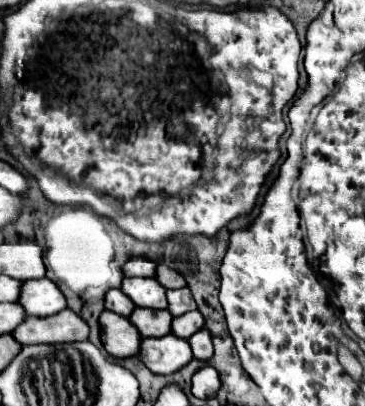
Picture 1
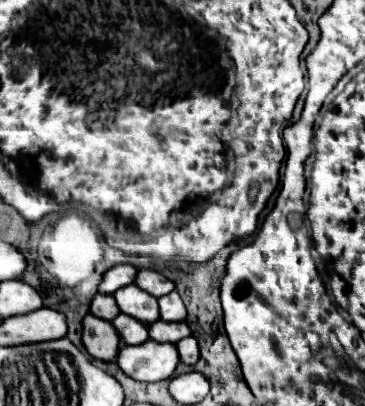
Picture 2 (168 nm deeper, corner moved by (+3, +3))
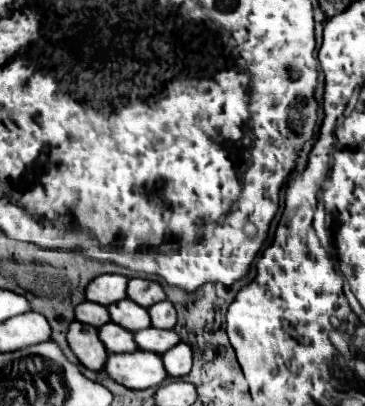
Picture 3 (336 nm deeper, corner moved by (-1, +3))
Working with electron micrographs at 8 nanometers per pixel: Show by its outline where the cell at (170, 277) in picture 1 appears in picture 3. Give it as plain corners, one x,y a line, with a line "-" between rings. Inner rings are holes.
130,278
126,292
128,292
128,298
132,298
134,302
138,302
140,306
146,306
146,308
150,308
152,304
156,304
160,300
166,300
162,284
156,280

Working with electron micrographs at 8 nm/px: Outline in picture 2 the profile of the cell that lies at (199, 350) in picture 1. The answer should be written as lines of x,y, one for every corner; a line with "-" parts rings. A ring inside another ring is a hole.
194,336
182,338
180,342
176,342
176,348
178,348
178,354
180,354
180,362
190,364
190,366
194,366
198,362
200,354
198,354
198,342
196,342

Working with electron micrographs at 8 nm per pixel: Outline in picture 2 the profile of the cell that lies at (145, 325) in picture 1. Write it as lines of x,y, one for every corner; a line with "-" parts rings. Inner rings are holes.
118,314
114,320
112,320
112,326
116,328
120,340
124,344
130,344
130,346
138,346
142,342
148,340
148,326
138,322
136,318
130,318
126,314

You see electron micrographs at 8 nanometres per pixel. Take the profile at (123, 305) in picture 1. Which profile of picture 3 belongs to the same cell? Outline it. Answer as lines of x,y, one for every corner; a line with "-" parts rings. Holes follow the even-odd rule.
86,300
86,302
76,306
76,320
100,328
100,326
104,326
110,320
110,314
108,314
106,306
100,306
96,302
88,302

